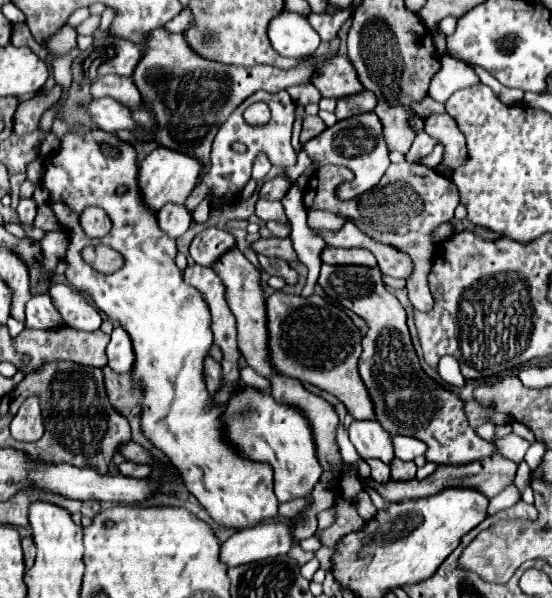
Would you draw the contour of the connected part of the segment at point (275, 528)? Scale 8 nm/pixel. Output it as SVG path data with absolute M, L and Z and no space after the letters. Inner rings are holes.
M294 519L290 523L286 523L286 521L266 521L266 523L260 523L256 527L238 531L228 541L222 543L220 561L226 563L228 567L238 567L238 565L244 565L244 563L254 563L254 561L286 555L292 549L292 541L294 541L292 527L294 527Z

